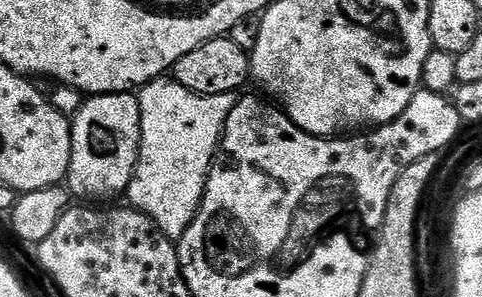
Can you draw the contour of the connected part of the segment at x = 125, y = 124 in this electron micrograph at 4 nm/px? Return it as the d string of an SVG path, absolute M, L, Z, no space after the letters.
M133 93L96 94L83 101L82 109L73 115L72 125L72 160L68 175L68 190L78 200L94 200L90 198L114 198L117 194L125 195L130 188L130 181L138 163L138 149L142 139L142 121L140 120L140 104Z

